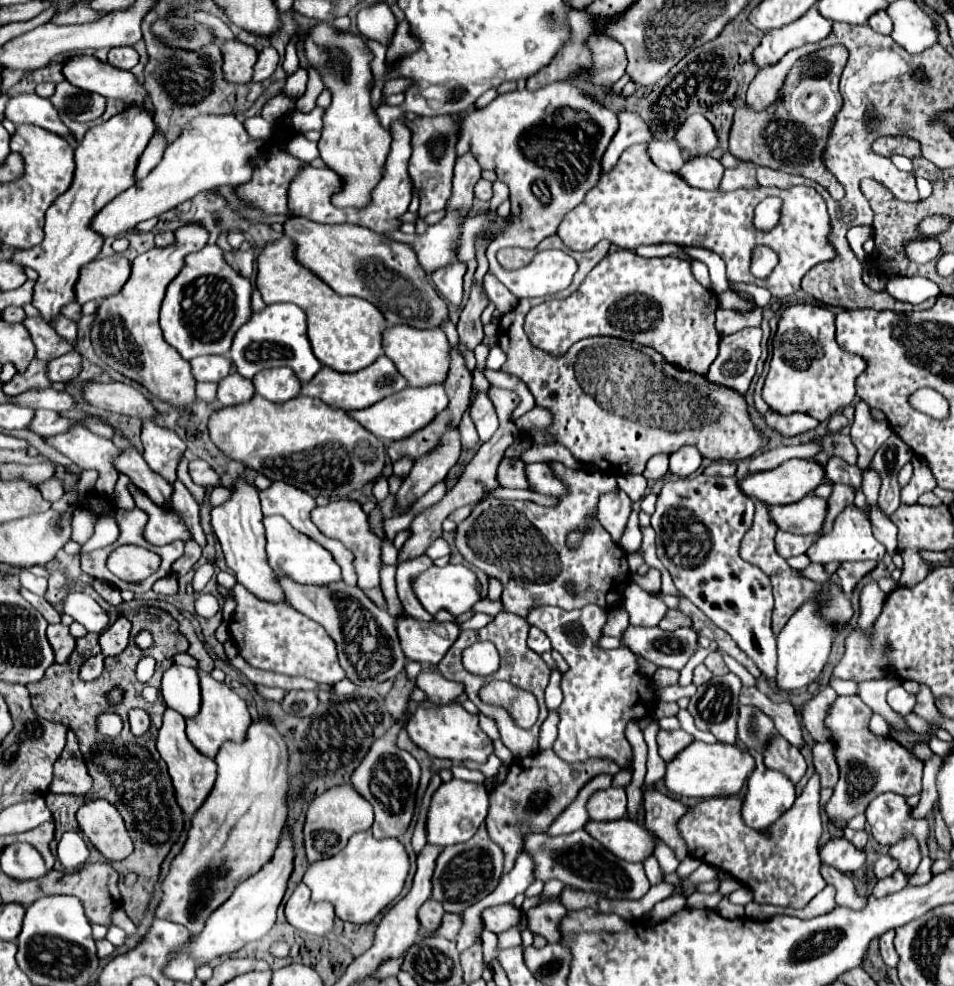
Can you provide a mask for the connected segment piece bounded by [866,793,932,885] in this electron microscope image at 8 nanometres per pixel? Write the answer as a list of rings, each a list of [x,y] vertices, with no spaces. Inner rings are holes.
[[[882,793],[878,795],[866,809],[866,819],[868,819],[868,825],[870,825],[870,831],[872,831],[872,837],[880,843],[880,845],[894,845],[898,843],[898,839],[904,839],[906,835],[914,835],[920,843],[920,851],[922,851],[922,863],[918,865],[914,877],[910,879],[910,885],[924,885],[932,879],[932,873],[930,873],[930,865],[932,865],[932,859],[930,859],[930,851],[928,851],[928,835],[930,835],[930,825],[928,825],[928,819],[914,819],[912,817],[912,807],[906,803],[906,799],[902,799],[902,795],[896,795],[896,793]]]

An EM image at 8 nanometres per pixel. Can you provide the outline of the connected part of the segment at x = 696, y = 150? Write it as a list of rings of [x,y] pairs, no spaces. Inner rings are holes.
[[[690,115],[684,125],[678,129],[676,135],[678,145],[684,151],[684,159],[696,157],[696,155],[708,155],[712,149],[718,147],[718,137],[712,129],[712,125],[706,121],[704,115]]]

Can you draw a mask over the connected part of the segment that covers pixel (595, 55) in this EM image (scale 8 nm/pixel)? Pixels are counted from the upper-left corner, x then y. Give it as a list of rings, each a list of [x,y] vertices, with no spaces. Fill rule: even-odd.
[[[590,35],[590,39],[586,39],[586,47],[590,47],[592,53],[592,67],[574,71],[574,75],[570,75],[572,81],[588,81],[596,87],[608,87],[624,75],[624,47],[610,39],[610,35]]]

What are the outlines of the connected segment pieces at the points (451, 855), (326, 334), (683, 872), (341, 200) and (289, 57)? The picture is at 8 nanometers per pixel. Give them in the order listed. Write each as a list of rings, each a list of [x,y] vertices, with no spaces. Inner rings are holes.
[[[482,823],[482,827],[476,831],[476,835],[470,841],[450,845],[440,853],[432,875],[432,899],[442,903],[444,911],[460,913],[474,901],[480,901],[490,891],[494,891],[494,887],[498,887],[500,883],[502,871],[504,871],[502,849],[490,841],[486,833],[486,825]]]
[[[280,237],[276,241],[266,243],[260,249],[256,287],[266,305],[294,303],[302,307],[302,311],[306,313],[307,336],[312,351],[322,365],[342,373],[352,373],[368,367],[384,353],[380,345],[380,335],[386,329],[384,315],[364,299],[336,295],[312,271],[298,265],[294,259],[294,245],[290,239]]]
[[[688,855],[688,857],[680,863],[680,867],[678,867],[678,875],[680,875],[682,879],[686,879],[694,869],[698,869],[700,863],[702,863],[702,861],[698,861],[698,859],[694,859],[692,855]]]
[[[320,21],[306,33],[304,57],[308,67],[320,73],[324,89],[332,93],[332,103],[324,111],[324,127],[318,141],[324,163],[344,179],[342,193],[334,195],[332,203],[336,207],[364,207],[370,201],[370,191],[380,179],[392,143],[390,131],[382,127],[376,107],[370,101],[374,55],[360,35],[352,31],[340,31],[328,21]]]
[[[294,35],[286,46],[283,69],[285,71],[297,71],[300,67],[297,56],[296,44],[301,40],[301,35]]]

